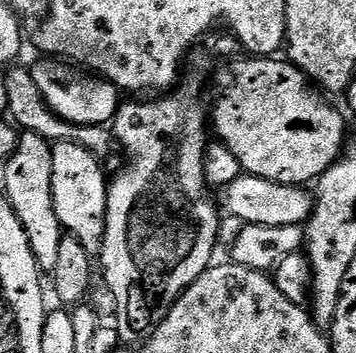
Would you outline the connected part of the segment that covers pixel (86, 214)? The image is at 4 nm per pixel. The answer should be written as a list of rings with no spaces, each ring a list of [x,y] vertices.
[[[74,141],[53,144],[52,189],[53,203],[62,227],[81,240],[92,251],[102,244],[106,231],[108,179],[104,177],[101,160],[90,150]]]

